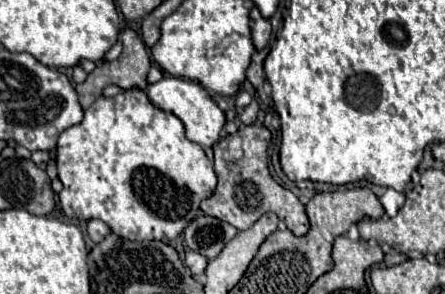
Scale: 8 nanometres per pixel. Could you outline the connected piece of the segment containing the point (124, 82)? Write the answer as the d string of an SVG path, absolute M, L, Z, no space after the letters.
M131 28L123 30L119 40L123 42L121 56L113 62L105 62L101 66L97 66L83 84L75 86L83 110L87 110L101 96L101 90L109 84L115 84L125 90L147 86L145 76L151 68L151 62L149 62L145 44Z

